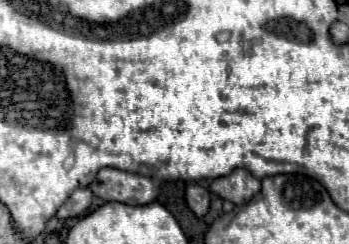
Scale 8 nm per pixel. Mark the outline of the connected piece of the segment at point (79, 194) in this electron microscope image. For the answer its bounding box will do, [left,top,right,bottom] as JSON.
[57,187,93,219]

